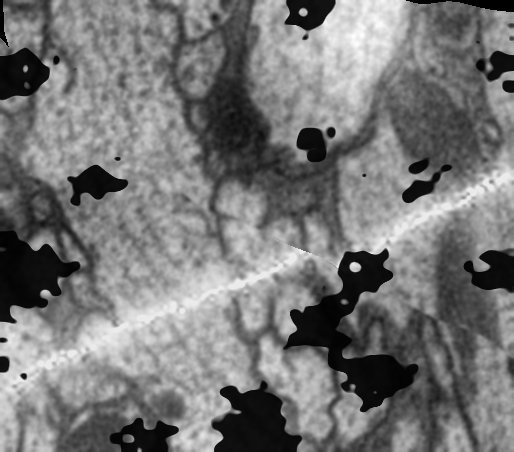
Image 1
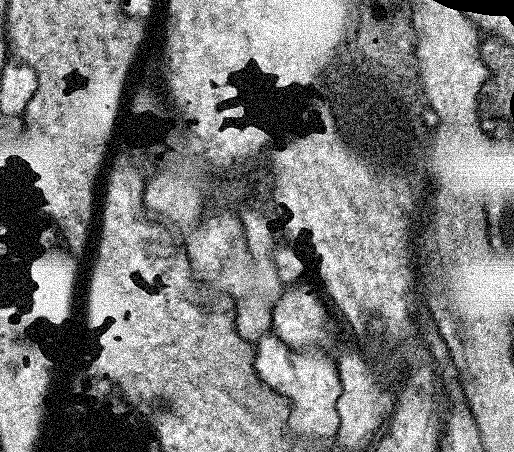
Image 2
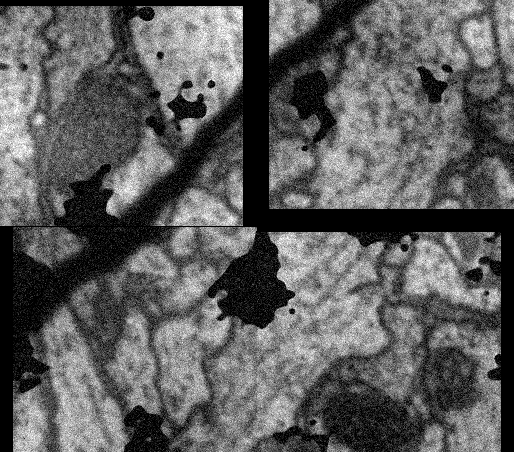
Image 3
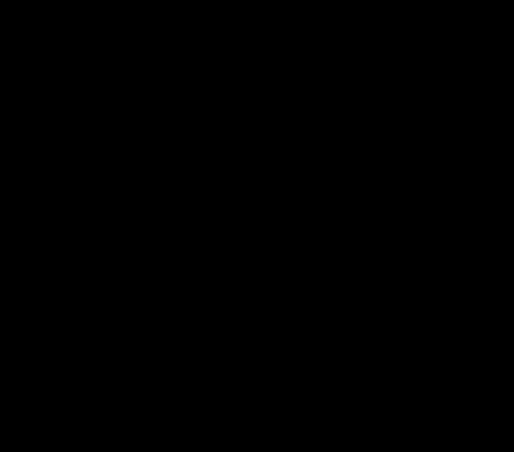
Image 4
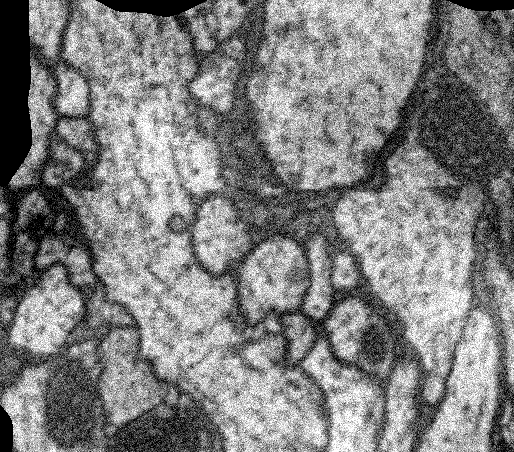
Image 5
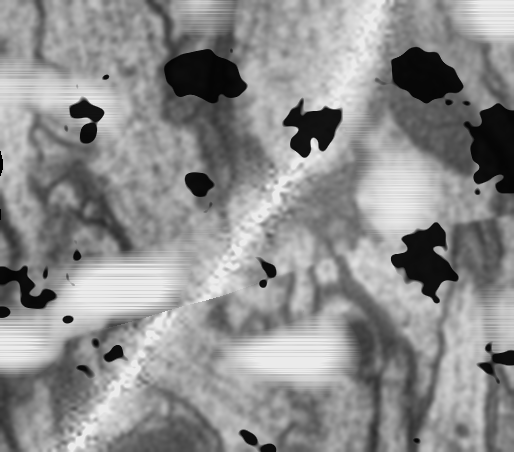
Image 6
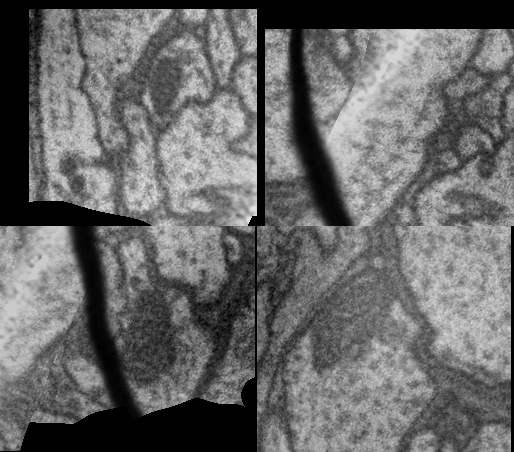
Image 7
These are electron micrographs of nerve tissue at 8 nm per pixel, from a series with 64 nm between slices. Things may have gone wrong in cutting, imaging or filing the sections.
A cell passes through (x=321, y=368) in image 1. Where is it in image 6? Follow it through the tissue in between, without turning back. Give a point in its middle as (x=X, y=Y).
(x=345, y=409)

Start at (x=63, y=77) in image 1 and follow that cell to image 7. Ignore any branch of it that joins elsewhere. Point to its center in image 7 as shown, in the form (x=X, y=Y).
(x=497, y=48)

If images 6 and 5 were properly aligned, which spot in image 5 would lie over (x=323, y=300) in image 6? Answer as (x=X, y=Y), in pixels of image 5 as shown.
(x=339, y=307)

